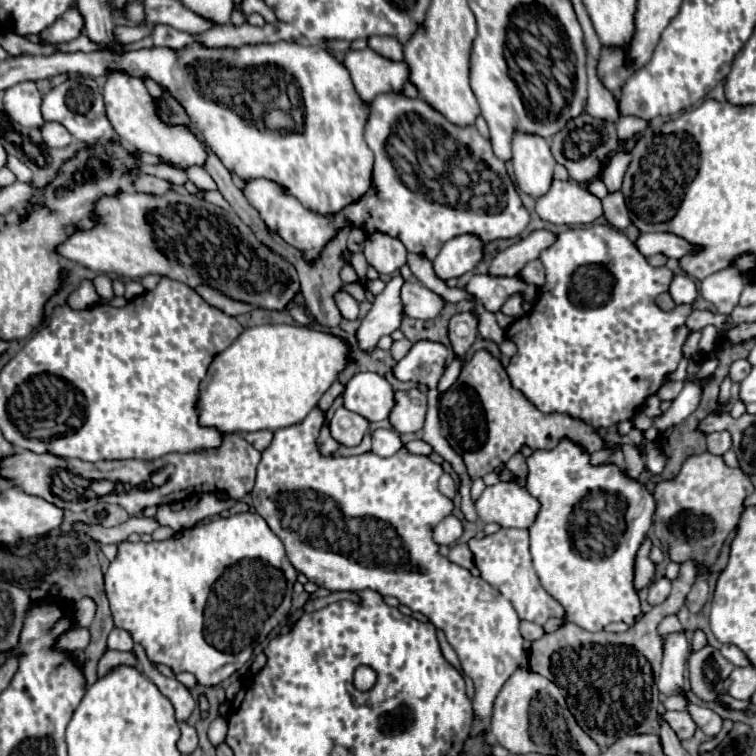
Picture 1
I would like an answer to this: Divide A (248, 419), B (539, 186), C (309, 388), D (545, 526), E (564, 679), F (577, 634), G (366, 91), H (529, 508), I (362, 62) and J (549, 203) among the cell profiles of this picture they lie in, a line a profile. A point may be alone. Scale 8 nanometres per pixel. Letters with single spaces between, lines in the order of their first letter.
A C
B
D
E F
G I
H
J

